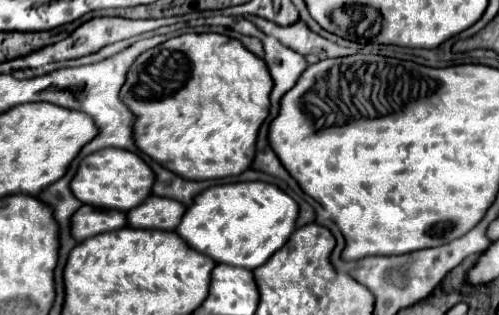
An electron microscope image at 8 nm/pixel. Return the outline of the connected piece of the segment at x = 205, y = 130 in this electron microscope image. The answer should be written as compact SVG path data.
M181 34L177 38L171 38L147 52L143 52L129 68L125 84L119 92L119 100L123 100L123 104L127 104L127 108L131 108L133 116L135 116L135 124L133 124L133 136L135 136L135 144L141 152L145 152L151 160L159 162L163 168L167 168L169 172L185 178L185 180L217 180L217 178L227 178L227 176L237 176L243 170L249 168L249 164L253 162L253 154L255 154L255 140L257 140L257 130L261 126L261 122L267 118L269 114L269 92L273 88L273 78L265 66L265 62L257 56L253 56L239 40L221 36L221 34Z

